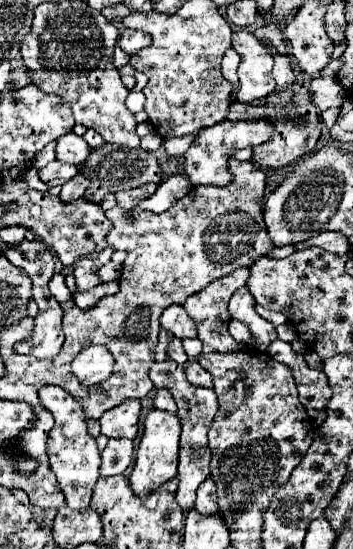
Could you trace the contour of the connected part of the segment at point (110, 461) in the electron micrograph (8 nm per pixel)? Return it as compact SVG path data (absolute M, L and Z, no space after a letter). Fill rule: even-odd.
M109 440L107 448L101 452L101 476L123 474L131 464L133 442L131 440Z

